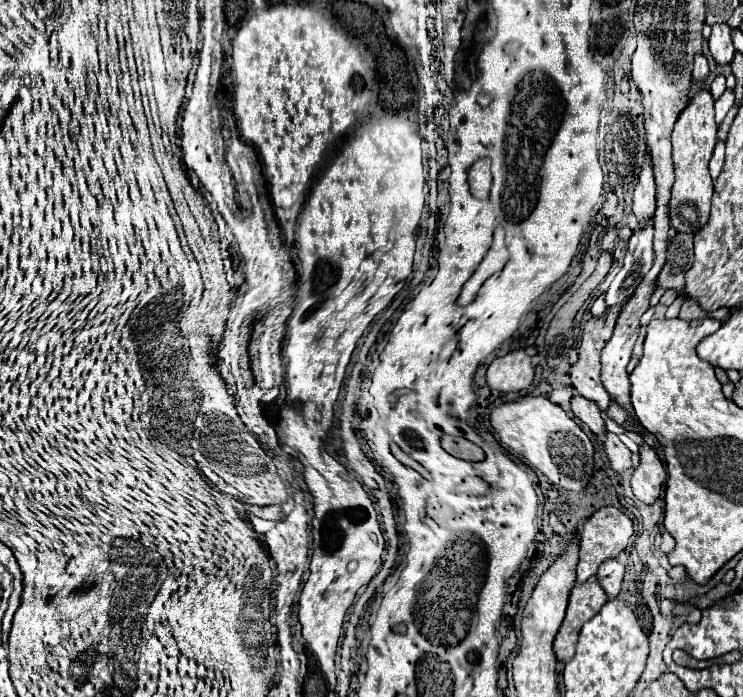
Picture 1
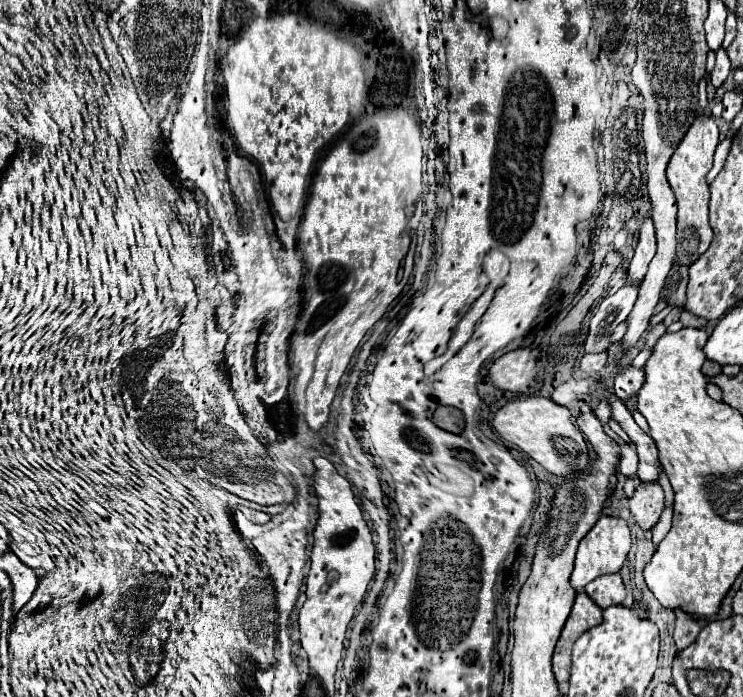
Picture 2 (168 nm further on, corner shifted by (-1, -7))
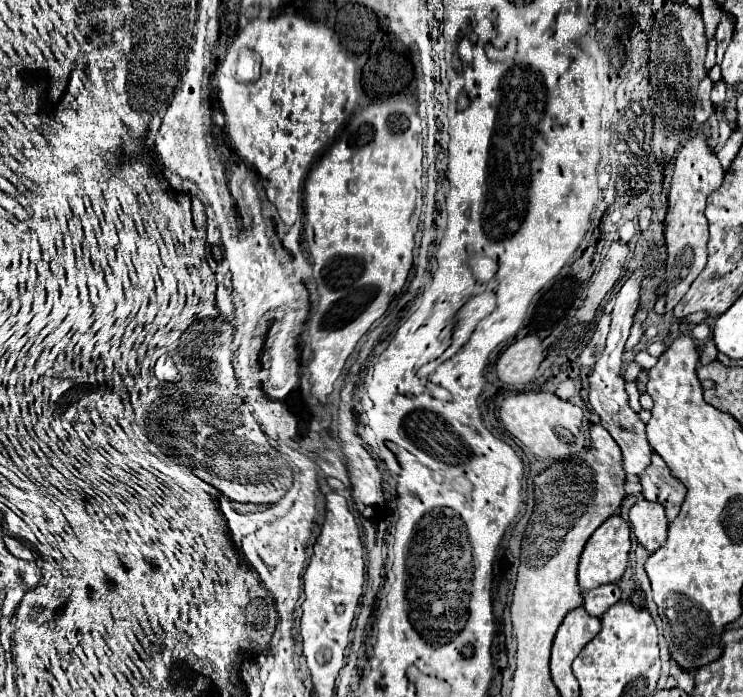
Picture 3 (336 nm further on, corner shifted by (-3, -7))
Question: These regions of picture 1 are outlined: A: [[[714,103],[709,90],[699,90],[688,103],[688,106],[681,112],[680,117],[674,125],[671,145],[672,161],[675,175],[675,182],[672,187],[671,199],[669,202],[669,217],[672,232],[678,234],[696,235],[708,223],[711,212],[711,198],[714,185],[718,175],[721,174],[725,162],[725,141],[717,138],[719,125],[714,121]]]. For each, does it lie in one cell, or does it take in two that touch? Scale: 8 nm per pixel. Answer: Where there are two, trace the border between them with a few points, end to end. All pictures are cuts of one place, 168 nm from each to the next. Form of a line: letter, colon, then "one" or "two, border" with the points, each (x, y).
A: two, border (719, 139), (714, 144), (708, 162), (708, 173), (712, 181)

